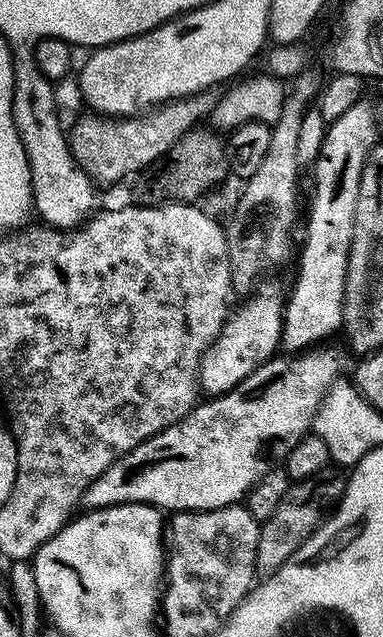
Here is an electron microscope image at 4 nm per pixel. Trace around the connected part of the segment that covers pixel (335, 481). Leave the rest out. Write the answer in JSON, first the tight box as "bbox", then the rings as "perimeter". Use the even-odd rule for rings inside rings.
{"bbox":[255,465,346,576],"perimeter":[[[333,465],[317,475],[290,482],[287,493],[283,493],[283,501],[279,501],[275,513],[271,513],[271,517],[267,517],[260,524],[255,561],[262,576],[276,573],[285,564],[287,557],[294,555],[316,533],[317,528],[340,503],[346,482],[346,472]]]}

